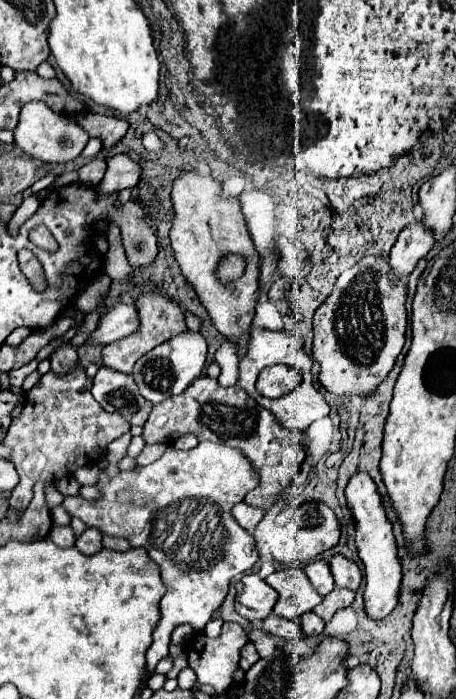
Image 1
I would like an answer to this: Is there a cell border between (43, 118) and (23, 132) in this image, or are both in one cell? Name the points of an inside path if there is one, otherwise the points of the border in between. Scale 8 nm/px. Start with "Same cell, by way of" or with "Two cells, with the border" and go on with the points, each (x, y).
Same cell, by way of (33, 123)

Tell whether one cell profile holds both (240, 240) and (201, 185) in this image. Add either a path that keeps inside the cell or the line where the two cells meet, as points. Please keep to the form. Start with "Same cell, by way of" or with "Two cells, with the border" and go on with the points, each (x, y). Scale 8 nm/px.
Same cell, by way of (222, 208)

